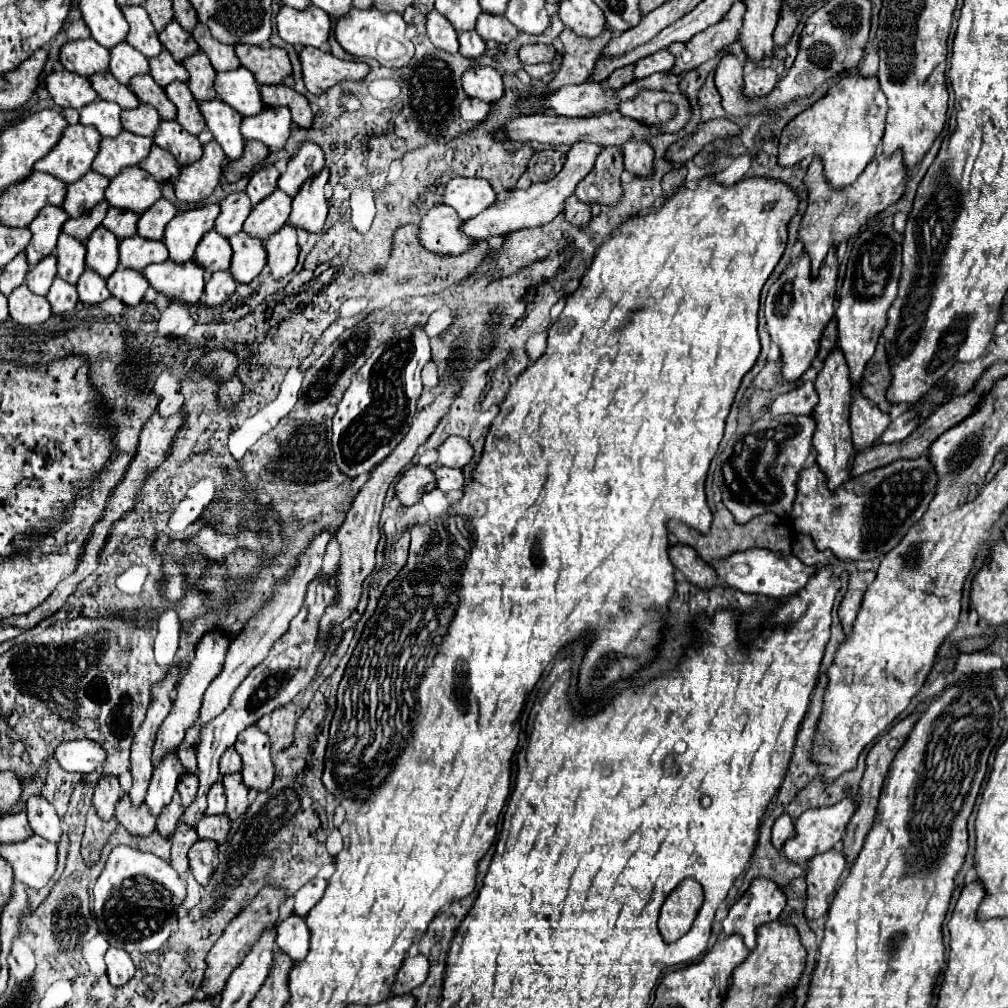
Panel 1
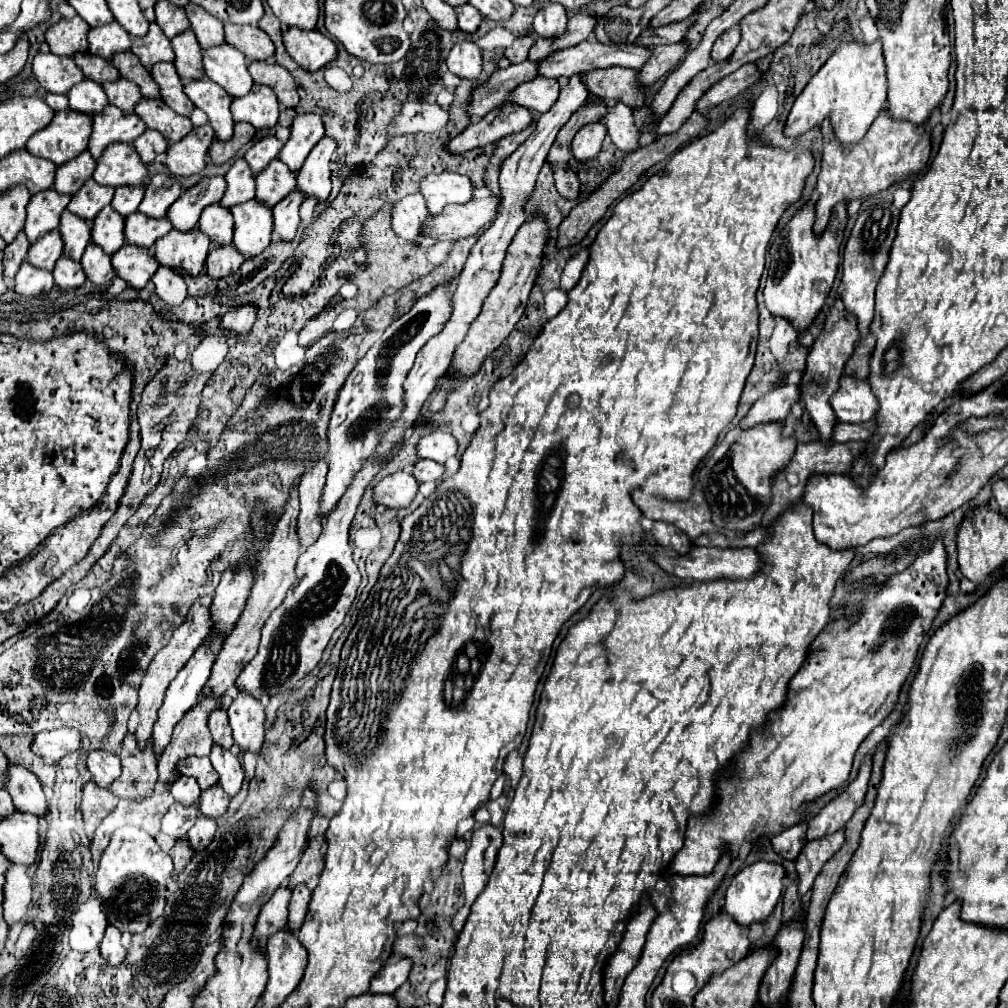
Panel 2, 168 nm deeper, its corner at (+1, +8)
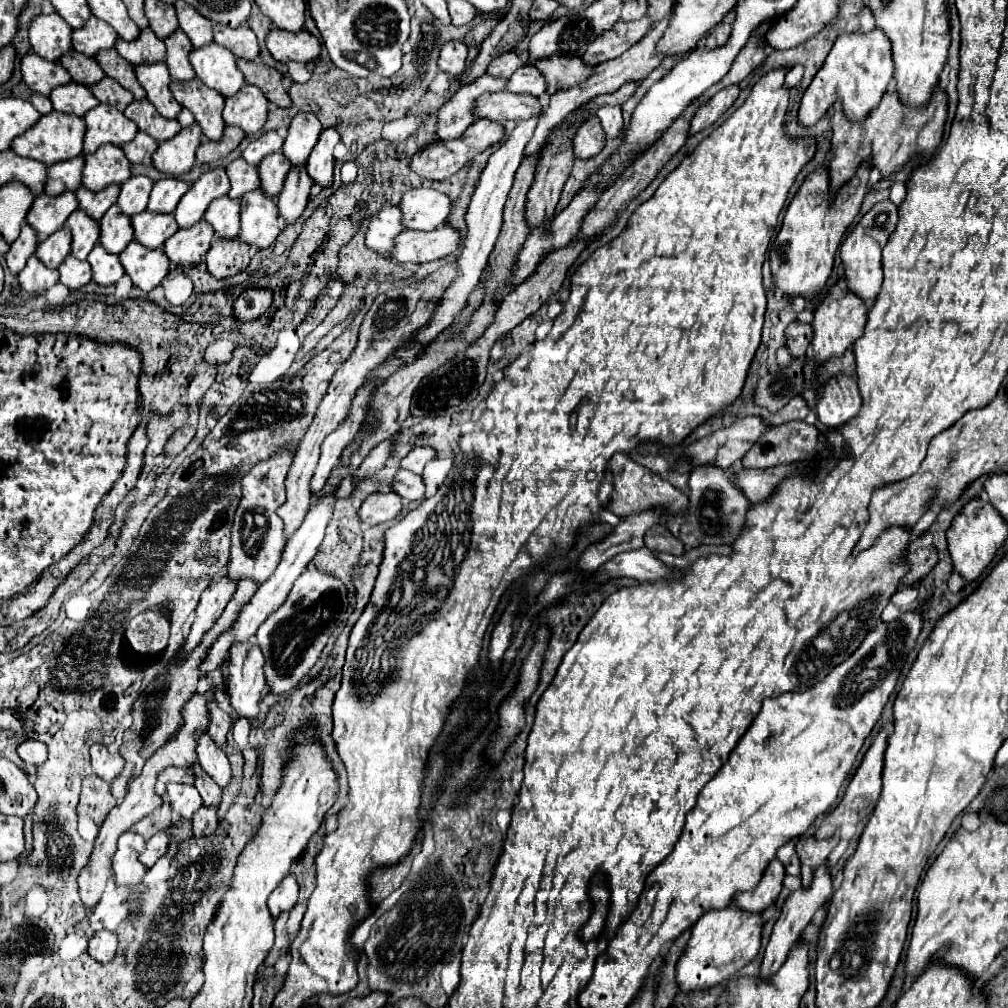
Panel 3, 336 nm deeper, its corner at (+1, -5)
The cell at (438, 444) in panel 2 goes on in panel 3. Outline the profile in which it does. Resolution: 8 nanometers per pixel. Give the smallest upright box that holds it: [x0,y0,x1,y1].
[400,447,436,475]

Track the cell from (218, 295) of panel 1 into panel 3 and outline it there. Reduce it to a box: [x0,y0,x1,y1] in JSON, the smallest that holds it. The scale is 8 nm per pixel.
[206,237,250,279]

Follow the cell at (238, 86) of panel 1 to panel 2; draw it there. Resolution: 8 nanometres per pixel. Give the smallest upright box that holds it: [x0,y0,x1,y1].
[204,44,254,98]

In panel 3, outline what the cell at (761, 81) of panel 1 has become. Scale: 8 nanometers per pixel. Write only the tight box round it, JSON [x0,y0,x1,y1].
[690,85,740,135]

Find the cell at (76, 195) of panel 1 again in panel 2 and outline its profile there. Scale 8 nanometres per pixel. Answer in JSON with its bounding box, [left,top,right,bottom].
[54,150,96,196]

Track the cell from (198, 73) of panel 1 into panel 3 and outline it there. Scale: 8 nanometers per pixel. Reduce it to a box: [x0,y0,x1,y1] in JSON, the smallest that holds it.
[164,29,196,81]

